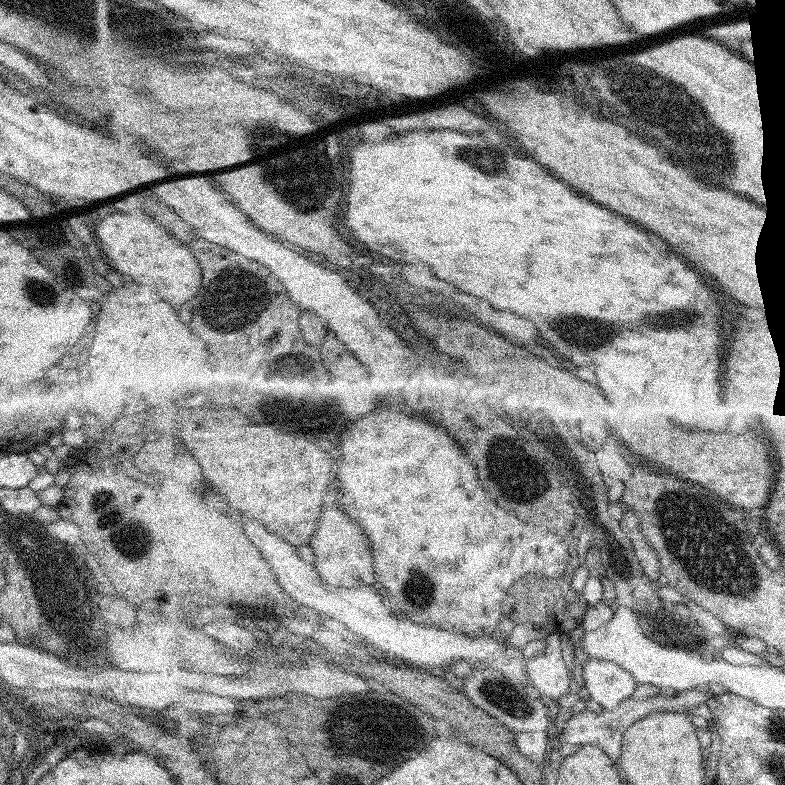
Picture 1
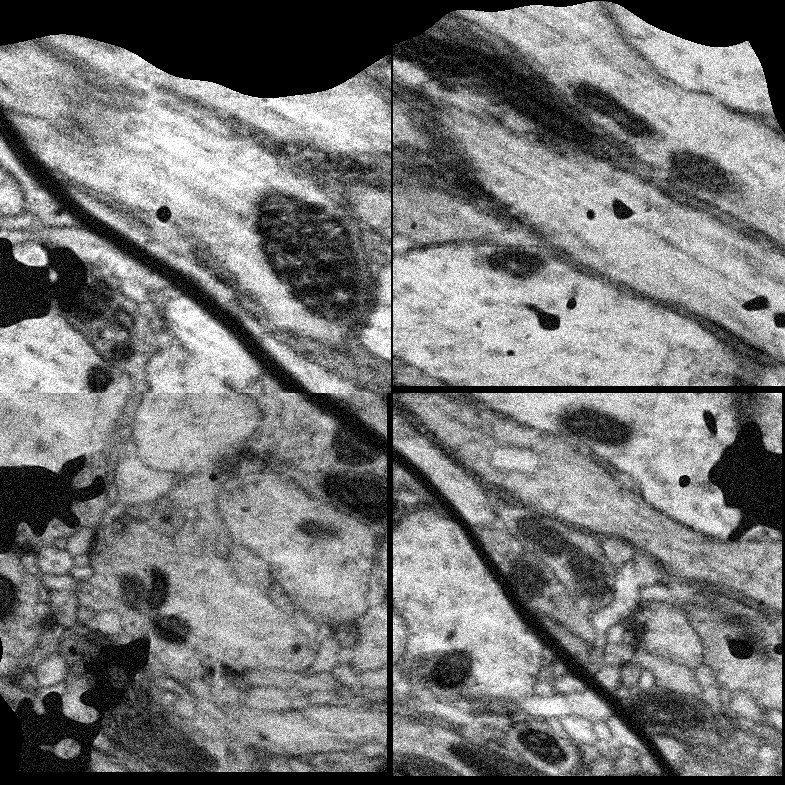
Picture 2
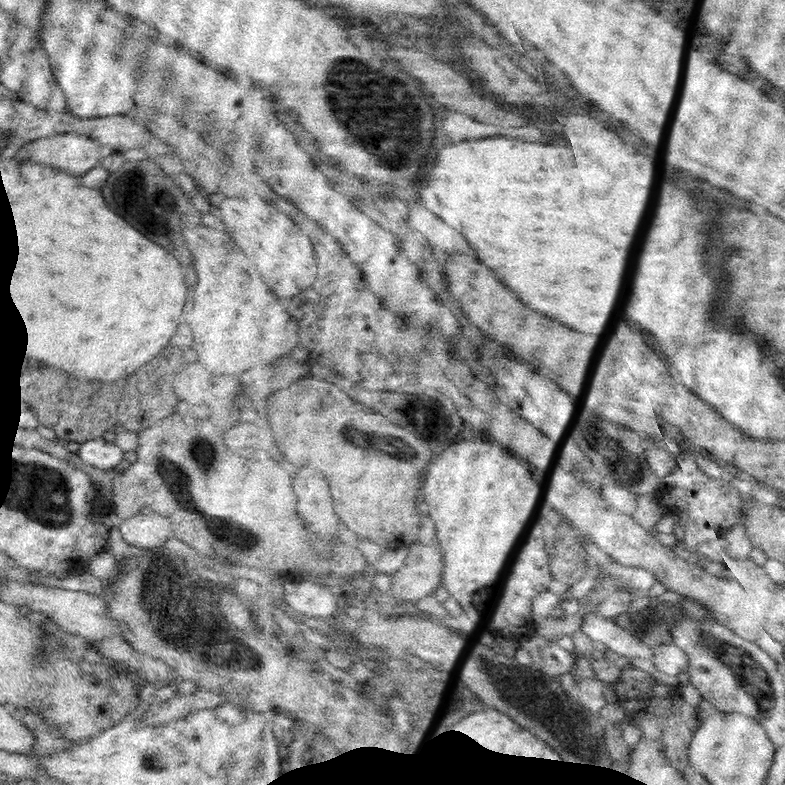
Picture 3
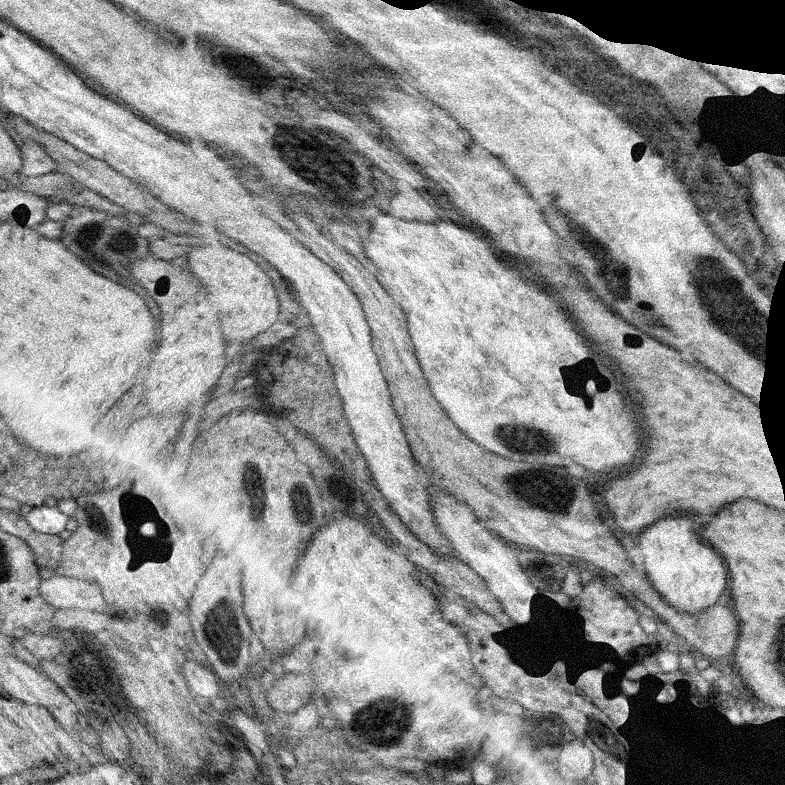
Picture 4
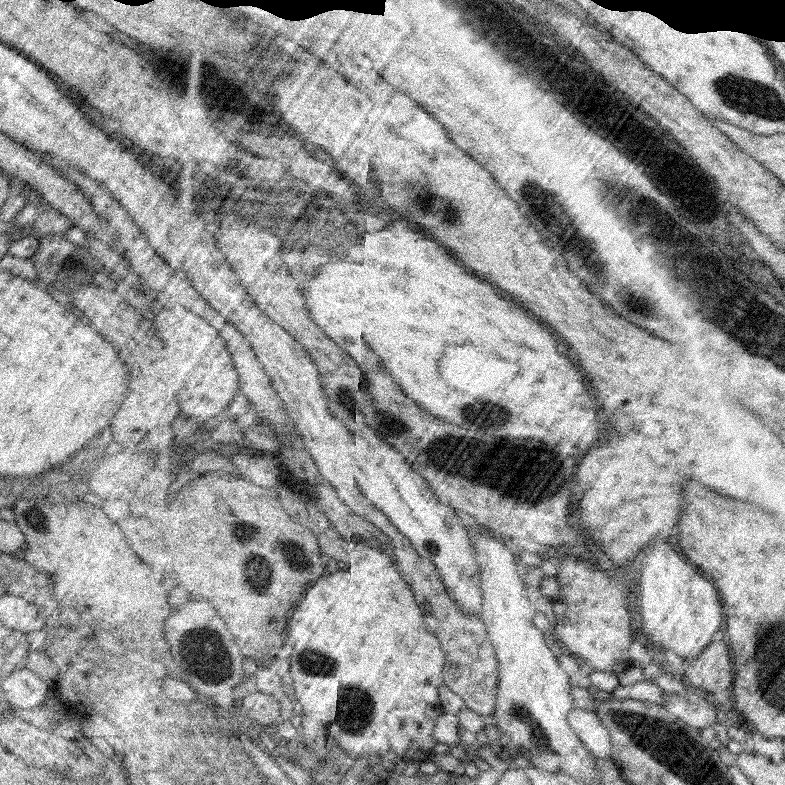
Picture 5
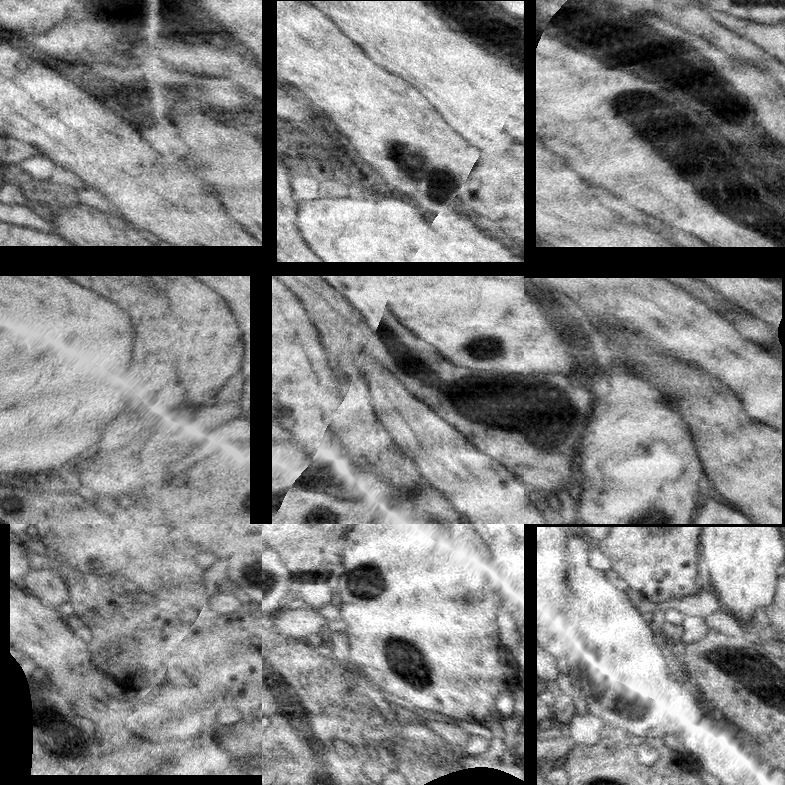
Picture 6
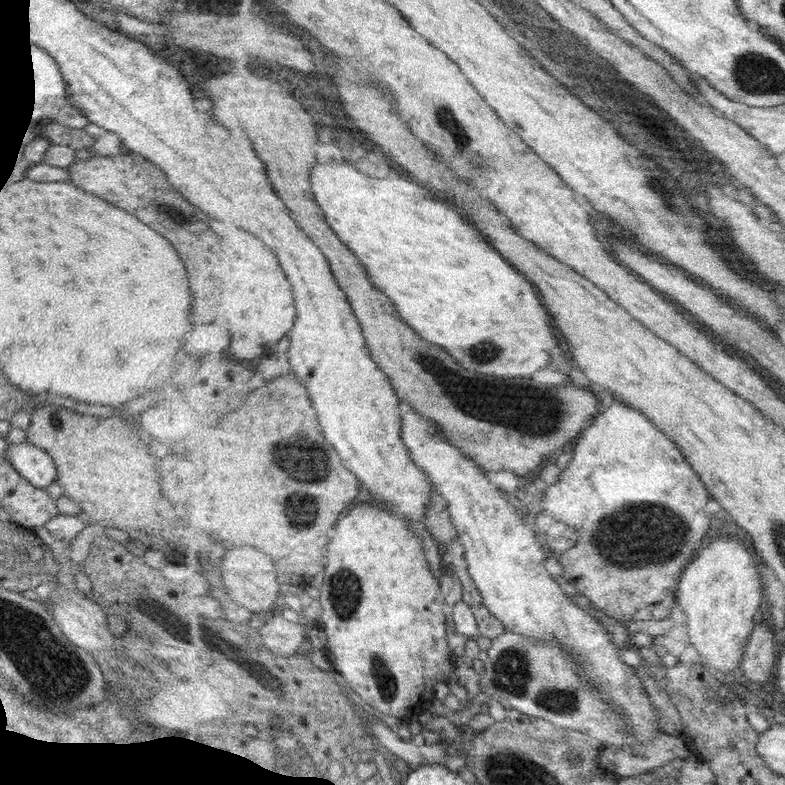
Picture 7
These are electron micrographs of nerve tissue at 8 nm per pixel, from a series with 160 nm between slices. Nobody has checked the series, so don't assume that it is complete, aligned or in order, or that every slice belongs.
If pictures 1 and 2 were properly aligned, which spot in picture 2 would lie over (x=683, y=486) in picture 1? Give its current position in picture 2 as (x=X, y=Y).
(x=721, y=583)

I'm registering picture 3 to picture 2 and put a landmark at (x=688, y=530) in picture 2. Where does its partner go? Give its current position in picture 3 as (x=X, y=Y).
(x=721, y=399)

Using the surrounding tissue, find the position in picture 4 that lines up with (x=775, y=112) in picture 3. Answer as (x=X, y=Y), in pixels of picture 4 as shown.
(x=748, y=287)

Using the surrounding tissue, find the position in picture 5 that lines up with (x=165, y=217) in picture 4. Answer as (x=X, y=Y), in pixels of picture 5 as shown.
(x=138, y=261)

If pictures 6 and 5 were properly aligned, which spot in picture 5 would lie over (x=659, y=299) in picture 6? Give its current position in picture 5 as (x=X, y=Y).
(x=643, y=360)

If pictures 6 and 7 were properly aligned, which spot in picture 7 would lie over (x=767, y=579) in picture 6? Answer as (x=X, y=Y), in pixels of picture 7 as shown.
(x=747, y=608)

